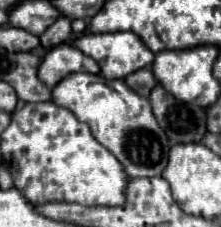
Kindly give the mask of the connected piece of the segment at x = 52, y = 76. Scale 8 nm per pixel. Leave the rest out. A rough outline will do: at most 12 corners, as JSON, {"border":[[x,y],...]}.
{"border":[[69,44],[45,54],[39,80],[53,88],[71,72],[97,74],[99,66]]}

